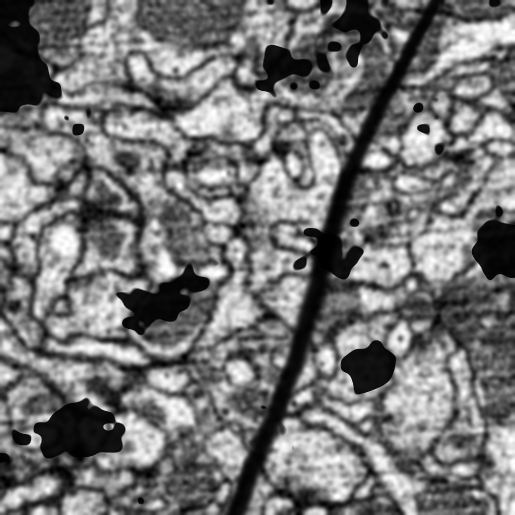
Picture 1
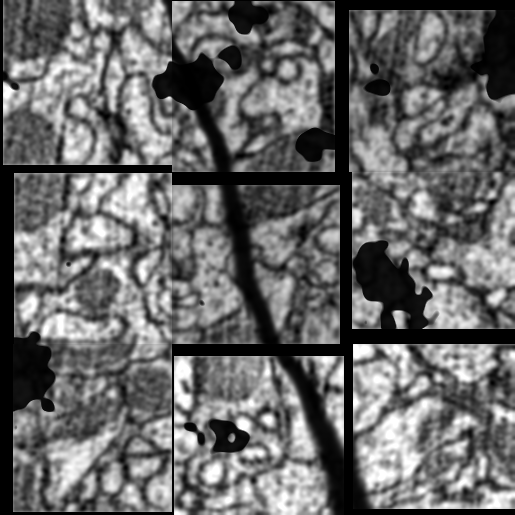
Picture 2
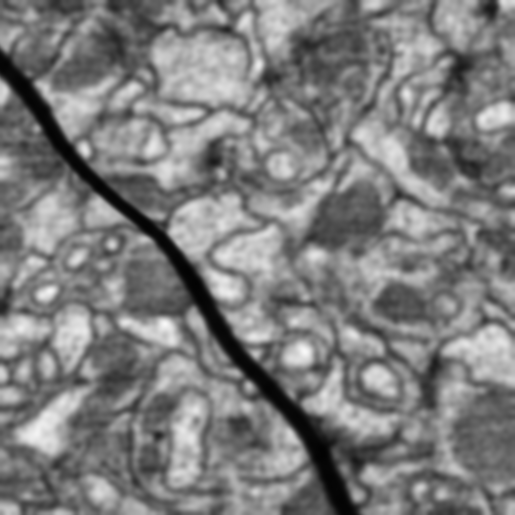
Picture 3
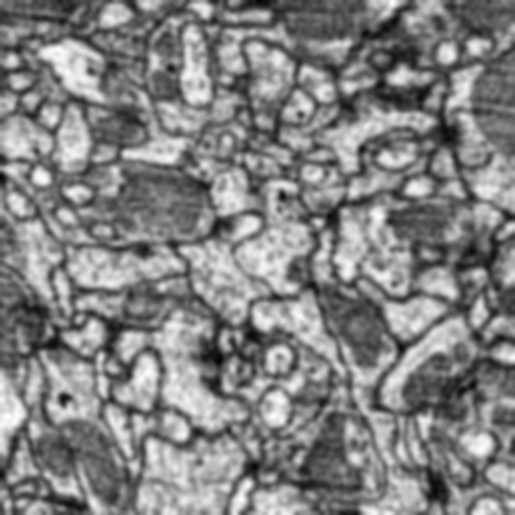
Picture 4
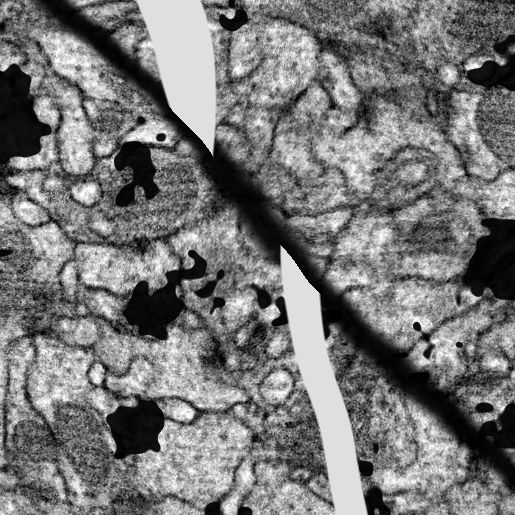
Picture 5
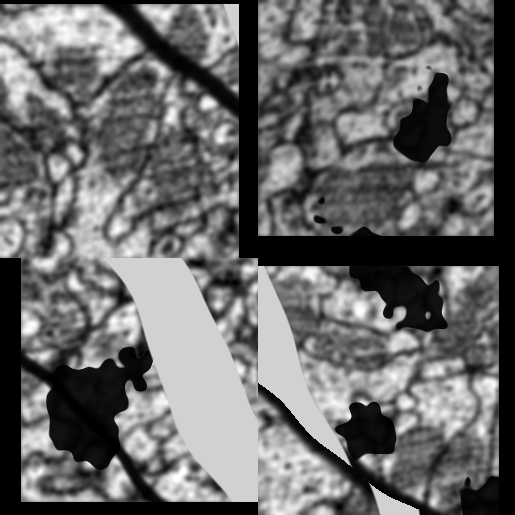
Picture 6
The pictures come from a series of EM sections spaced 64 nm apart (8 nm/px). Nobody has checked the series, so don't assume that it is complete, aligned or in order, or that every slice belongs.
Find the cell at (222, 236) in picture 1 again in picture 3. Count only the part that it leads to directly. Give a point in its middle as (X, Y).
(303, 295)

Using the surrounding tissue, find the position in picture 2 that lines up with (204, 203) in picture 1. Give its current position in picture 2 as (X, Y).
(208, 194)

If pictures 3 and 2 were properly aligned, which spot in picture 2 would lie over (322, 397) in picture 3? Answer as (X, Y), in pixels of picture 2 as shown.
(155, 151)

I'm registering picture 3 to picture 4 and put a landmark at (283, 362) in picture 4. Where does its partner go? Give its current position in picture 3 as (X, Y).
(282, 163)

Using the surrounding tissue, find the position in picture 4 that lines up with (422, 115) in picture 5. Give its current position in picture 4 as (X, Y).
(413, 99)

